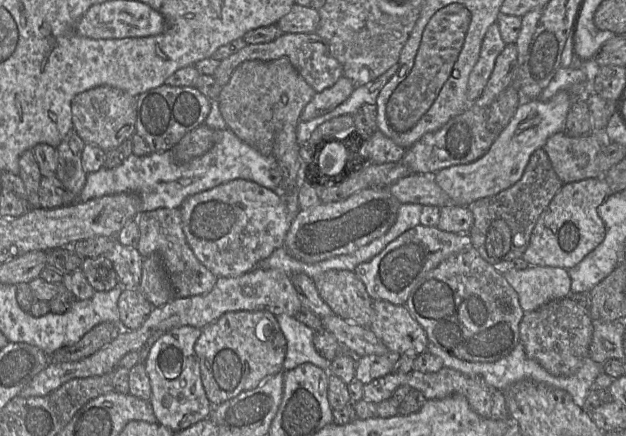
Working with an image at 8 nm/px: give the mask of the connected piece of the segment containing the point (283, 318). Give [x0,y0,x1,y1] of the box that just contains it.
[276,314,331,371]

